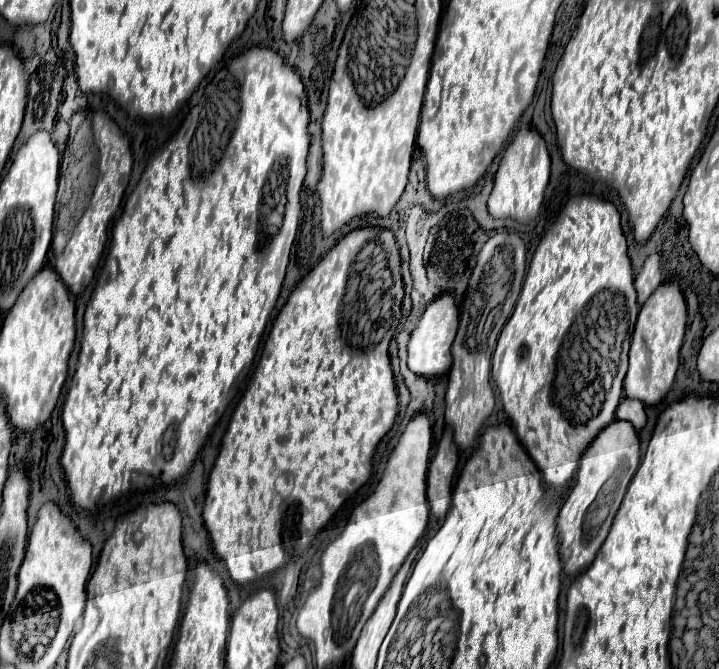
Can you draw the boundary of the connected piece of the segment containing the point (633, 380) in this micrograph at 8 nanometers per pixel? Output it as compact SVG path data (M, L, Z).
M664 283L648 301L642 305L636 327L632 333L632 345L628 355L628 373L624 379L624 393L630 399L644 401L646 405L656 405L672 387L678 369L678 353L682 347L686 331L686 301L680 287L674 283Z

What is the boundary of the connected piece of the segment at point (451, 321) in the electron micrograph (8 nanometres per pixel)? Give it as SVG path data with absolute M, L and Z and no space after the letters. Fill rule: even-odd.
M442 293L440 297L436 297L426 311L422 313L416 329L410 335L410 343L408 343L408 369L416 375L422 377L434 377L434 375L442 375L450 369L452 365L452 355L450 355L450 347L458 329L458 307L456 301L452 297L452 293Z

